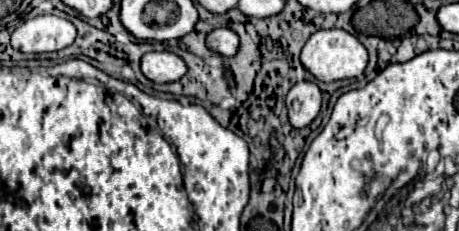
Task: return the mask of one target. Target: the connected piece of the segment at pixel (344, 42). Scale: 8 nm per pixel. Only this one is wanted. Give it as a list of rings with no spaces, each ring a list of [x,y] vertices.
[[[332,28],[332,30],[316,30],[304,44],[302,54],[300,54],[302,66],[318,80],[322,82],[334,82],[334,80],[344,80],[344,78],[358,78],[362,76],[366,64],[368,64],[368,52],[360,44],[356,36],[352,36],[346,30]]]

